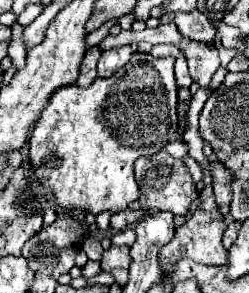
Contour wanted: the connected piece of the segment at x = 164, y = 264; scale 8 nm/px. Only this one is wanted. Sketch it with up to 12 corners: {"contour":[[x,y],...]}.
{"contour":[[215,198],[203,200],[161,248],[163,274],[185,254],[227,264],[227,220]]}

